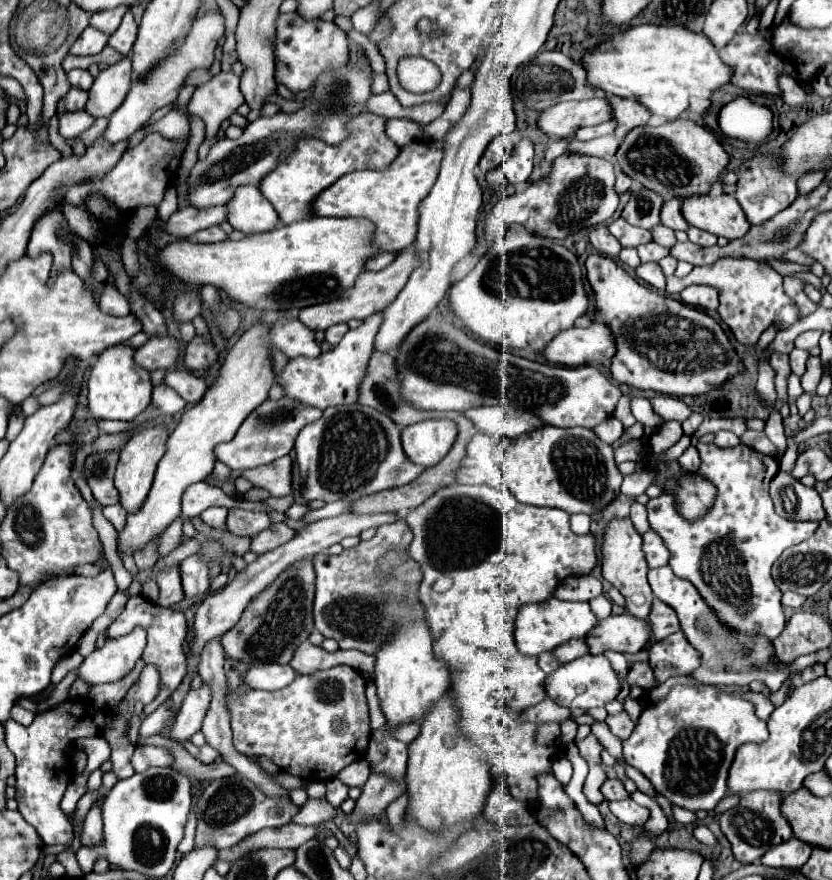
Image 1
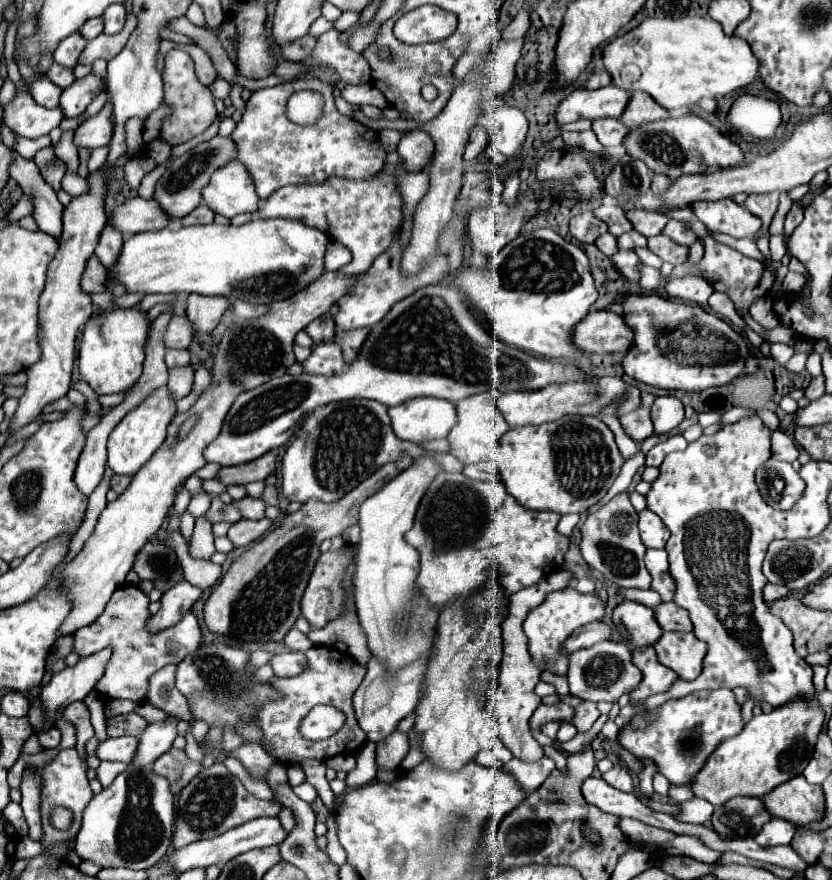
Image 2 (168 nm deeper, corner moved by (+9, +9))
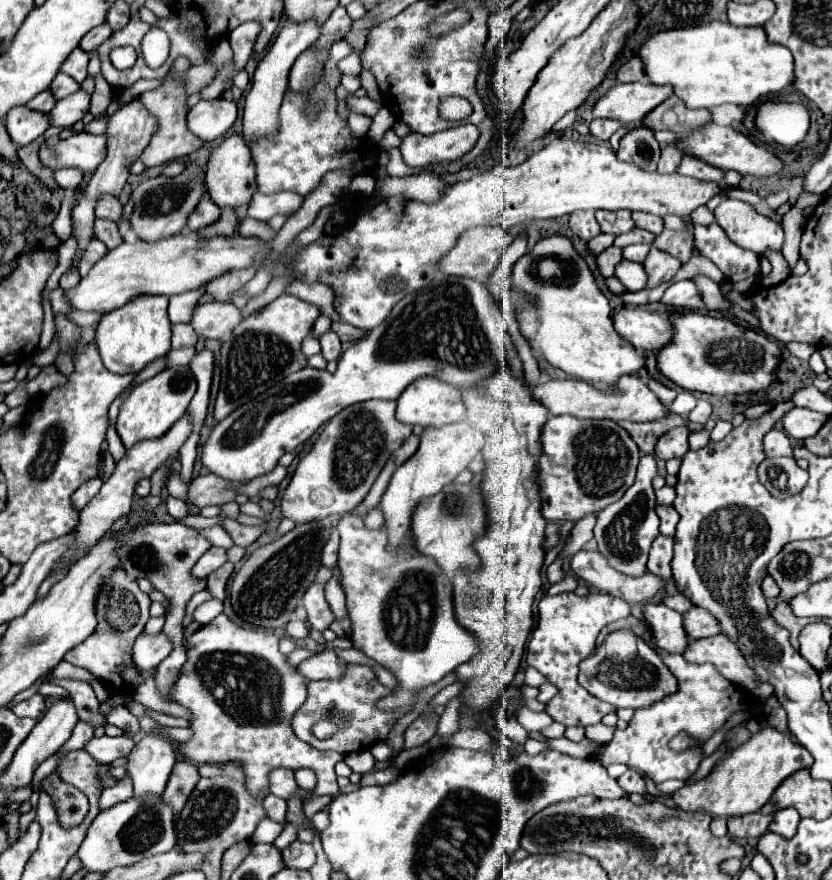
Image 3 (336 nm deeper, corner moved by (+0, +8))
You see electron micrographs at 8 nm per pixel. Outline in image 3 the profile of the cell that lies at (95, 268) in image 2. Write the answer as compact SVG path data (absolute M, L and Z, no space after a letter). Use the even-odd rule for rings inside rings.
M93 238L93 240L87 244L87 248L83 250L83 256L81 256L81 260L79 260L79 274L85 276L85 274L91 270L91 266L105 256L105 252L107 252L105 244L103 244L101 240Z

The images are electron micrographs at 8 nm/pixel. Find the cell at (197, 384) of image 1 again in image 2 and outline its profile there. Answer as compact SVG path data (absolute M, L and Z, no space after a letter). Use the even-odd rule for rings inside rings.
M182 349L182 351L166 351L166 365L168 365L168 369L188 367L190 365L190 353L186 349Z

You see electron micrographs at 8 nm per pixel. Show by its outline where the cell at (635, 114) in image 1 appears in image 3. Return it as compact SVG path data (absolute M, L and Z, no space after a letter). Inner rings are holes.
M671 96L663 104L659 104L643 120L643 124L649 124L649 128L653 130L673 130L677 134L689 134L709 122L711 122L709 110L689 110L685 102L677 96Z

